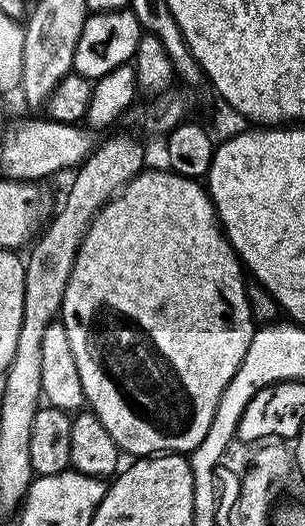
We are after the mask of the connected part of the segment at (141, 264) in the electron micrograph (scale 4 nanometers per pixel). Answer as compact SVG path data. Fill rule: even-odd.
M150 167L138 173L95 214L83 235L67 286L64 287L60 312L64 331L68 331L68 344L76 359L76 371L80 371L80 383L86 396L85 404L107 428L119 450L125 454L130 453L129 456L132 457L157 456L163 453L190 455L200 446L212 425L224 389L232 382L232 377L244 361L256 328L245 295L247 282L244 280L244 266L216 220L214 203L209 192L195 178L182 177L178 173L162 169Z

